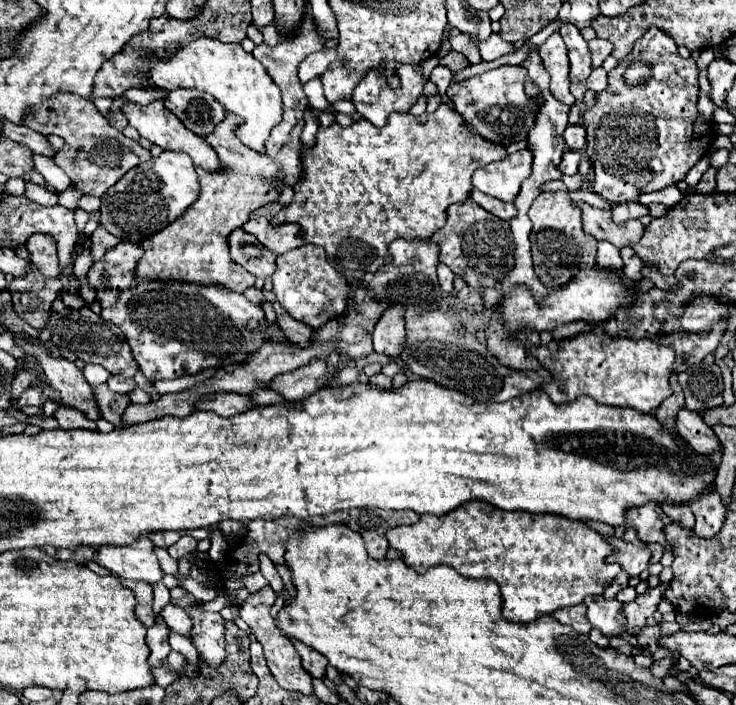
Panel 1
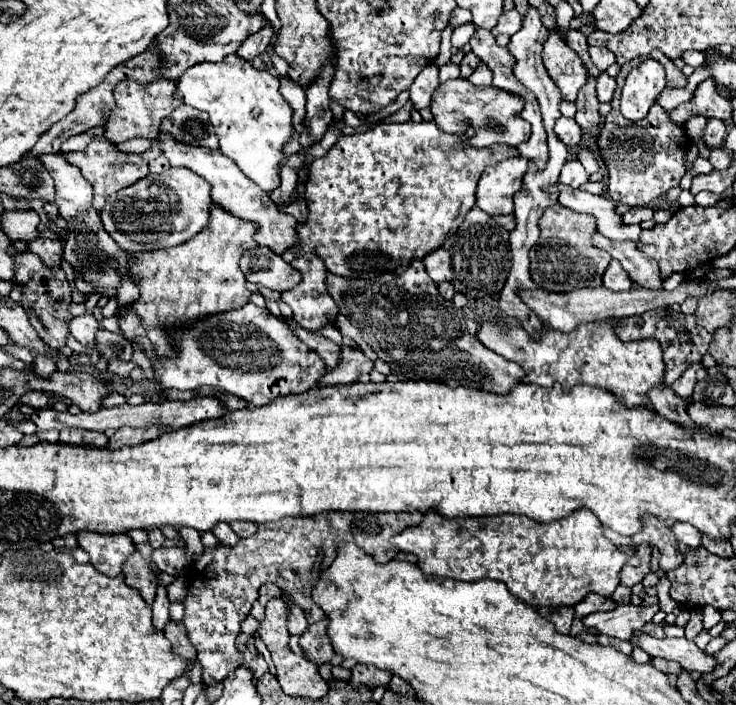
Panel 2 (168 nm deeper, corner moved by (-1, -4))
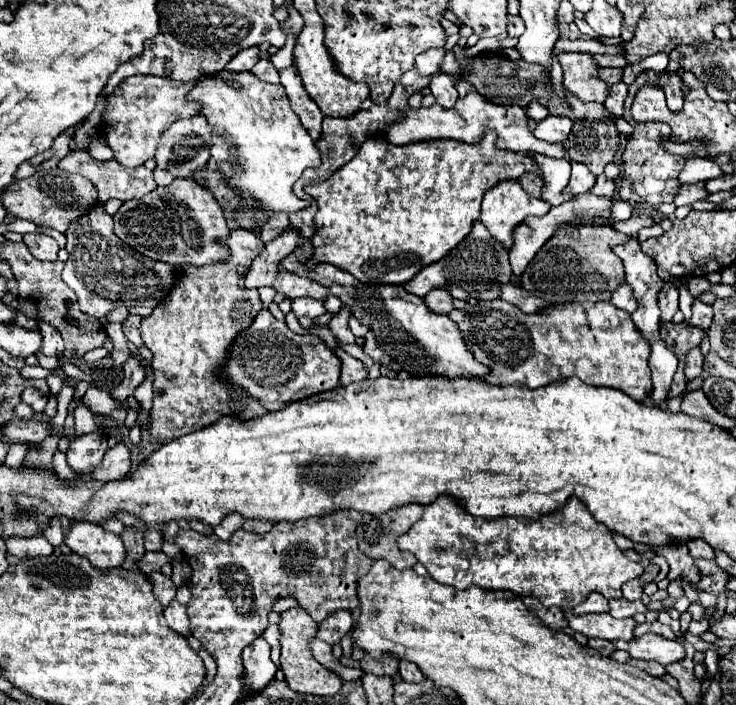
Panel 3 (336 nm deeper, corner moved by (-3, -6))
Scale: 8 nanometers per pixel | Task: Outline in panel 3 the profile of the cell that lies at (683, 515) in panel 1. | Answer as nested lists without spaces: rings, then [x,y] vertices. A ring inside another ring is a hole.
[[[692,539],[686,543],[690,549],[692,557],[702,557],[702,559],[714,559],[714,549],[708,547],[708,543],[704,543],[702,539]]]

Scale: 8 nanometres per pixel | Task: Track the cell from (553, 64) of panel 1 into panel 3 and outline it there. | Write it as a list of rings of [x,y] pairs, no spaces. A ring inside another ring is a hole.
[[[558,53],[556,55],[564,71],[564,87],[580,101],[604,103],[608,97],[608,85],[596,75],[596,61],[588,53]]]

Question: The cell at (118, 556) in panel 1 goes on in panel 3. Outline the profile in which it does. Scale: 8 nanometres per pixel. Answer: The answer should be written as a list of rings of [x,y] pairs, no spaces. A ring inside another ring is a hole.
[[[72,523],[72,529],[66,535],[66,545],[98,569],[120,567],[126,559],[122,539],[94,523]]]

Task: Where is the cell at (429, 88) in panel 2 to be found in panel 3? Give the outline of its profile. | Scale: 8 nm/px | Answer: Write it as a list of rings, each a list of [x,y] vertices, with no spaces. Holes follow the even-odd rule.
[[[446,73],[432,75],[432,81],[430,81],[428,87],[430,87],[430,93],[434,95],[436,103],[442,105],[442,107],[446,107],[446,109],[450,109],[456,103],[456,99],[458,99],[458,93],[454,89],[454,81]]]

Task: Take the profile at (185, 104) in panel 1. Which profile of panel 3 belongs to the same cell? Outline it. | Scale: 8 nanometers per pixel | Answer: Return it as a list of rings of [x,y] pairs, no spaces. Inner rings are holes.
[[[202,115],[180,119],[172,123],[158,145],[156,163],[174,173],[174,177],[190,177],[210,159],[210,131],[212,127]]]

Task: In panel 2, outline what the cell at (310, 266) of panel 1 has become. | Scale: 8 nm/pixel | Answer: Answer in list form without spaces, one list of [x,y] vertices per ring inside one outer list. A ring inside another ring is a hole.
[[[307,253],[290,263],[302,275],[300,285],[282,293],[282,301],[294,311],[294,321],[310,331],[318,331],[336,321],[338,307],[326,291],[326,267],[314,253]]]

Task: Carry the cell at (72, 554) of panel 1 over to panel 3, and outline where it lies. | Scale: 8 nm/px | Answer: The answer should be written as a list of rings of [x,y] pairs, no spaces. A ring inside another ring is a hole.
[[[54,519],[52,523],[50,523],[50,527],[48,527],[48,533],[44,533],[44,537],[52,543],[52,545],[62,545],[64,543],[64,537],[66,537],[66,533],[64,533],[64,529],[68,531],[68,525],[70,525],[70,521],[68,519]],[[60,521],[64,521],[62,525],[60,525]],[[64,527],[64,529],[62,529]]]

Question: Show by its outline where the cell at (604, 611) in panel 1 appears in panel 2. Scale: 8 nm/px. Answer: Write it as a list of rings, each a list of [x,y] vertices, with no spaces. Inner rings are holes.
[[[588,593],[578,605],[574,605],[574,617],[582,619],[594,611],[612,611],[616,607],[616,603],[608,597],[596,595],[596,593]]]

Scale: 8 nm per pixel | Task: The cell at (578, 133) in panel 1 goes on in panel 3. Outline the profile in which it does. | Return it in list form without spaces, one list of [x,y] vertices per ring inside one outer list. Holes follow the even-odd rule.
[[[548,115],[546,119],[542,119],[536,129],[534,135],[538,139],[544,139],[548,143],[566,143],[568,135],[572,129],[572,121],[568,117],[562,115]]]

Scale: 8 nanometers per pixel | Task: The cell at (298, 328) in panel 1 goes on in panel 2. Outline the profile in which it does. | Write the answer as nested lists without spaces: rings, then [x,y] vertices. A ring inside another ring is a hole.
[[[290,321],[290,327],[294,329],[294,333],[296,333],[310,349],[314,349],[314,351],[324,359],[324,363],[326,363],[330,369],[332,369],[332,367],[334,367],[334,369],[338,367],[338,363],[340,363],[340,345],[336,345],[334,341],[322,337],[320,333],[306,331],[306,329],[302,329],[300,325],[294,325],[294,321]]]

